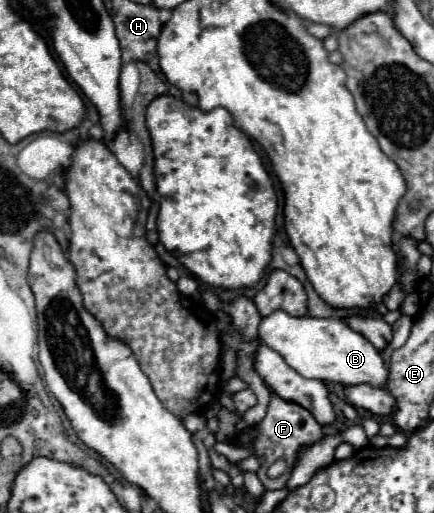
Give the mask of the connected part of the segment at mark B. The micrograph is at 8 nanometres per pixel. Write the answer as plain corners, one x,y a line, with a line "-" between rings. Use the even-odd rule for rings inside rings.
277,310
269,318
261,320
259,338
279,352
283,360
301,376
317,378
323,382
337,382
343,386
369,384
373,388
387,388
389,368
381,352
359,332
351,330
345,322
333,318
295,318

